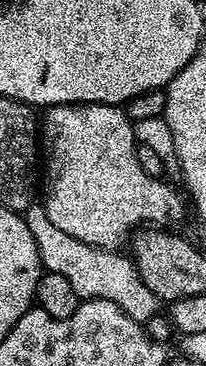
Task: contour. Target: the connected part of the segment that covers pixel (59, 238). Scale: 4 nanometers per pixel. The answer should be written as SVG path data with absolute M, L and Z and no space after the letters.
M36 202L23 212L26 226L34 236L39 258L48 272L67 276L80 301L89 299L111 300L125 311L135 322L146 323L160 311L161 303L155 297L136 269L134 261L126 255L119 256L116 251L85 244L73 236L66 235L61 228L54 227L41 202Z

